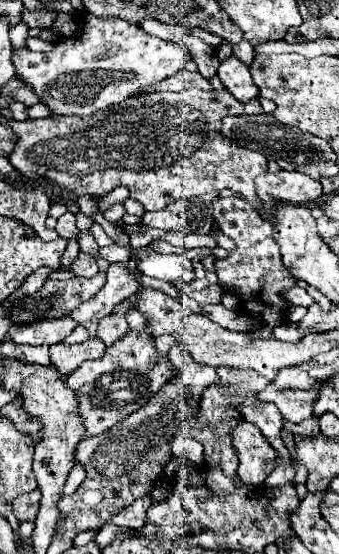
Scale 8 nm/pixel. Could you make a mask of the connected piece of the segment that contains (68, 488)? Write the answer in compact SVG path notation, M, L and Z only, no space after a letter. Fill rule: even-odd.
M74 458L74 468L70 470L68 478L66 478L66 484L64 484L64 494L74 494L78 490L78 486L86 480L86 468Z

